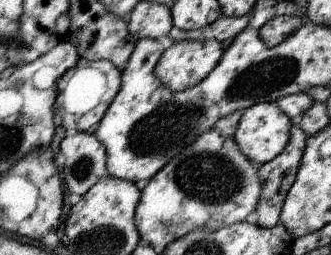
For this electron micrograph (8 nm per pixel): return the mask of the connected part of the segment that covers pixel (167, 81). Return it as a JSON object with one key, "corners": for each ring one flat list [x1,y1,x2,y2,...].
{"corners":[[217,40,173,43,156,64,156,76,173,92,201,83,223,59,223,47]]}

